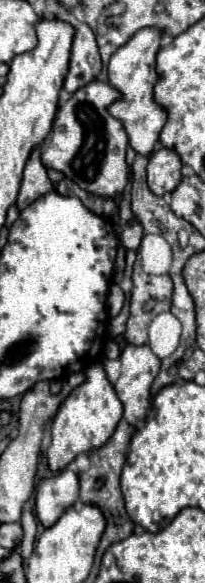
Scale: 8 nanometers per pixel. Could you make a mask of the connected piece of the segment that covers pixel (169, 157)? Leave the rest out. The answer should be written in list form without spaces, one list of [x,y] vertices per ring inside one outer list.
[[[161,148],[149,156],[147,164],[147,184],[157,196],[171,192],[181,182],[181,158],[169,150]]]

